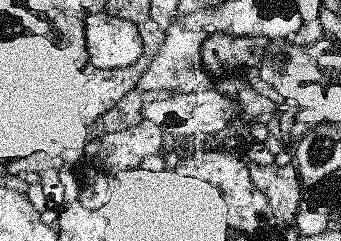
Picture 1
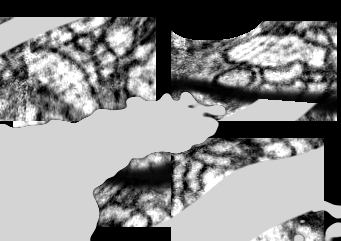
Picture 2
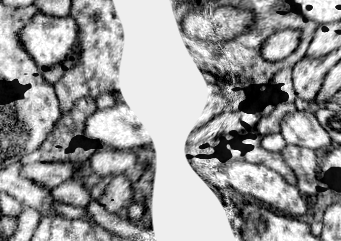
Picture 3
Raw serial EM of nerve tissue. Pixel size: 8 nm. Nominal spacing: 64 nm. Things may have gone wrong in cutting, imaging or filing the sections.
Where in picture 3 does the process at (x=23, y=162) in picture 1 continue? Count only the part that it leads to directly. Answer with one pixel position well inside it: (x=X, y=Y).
(x=50, y=175)

